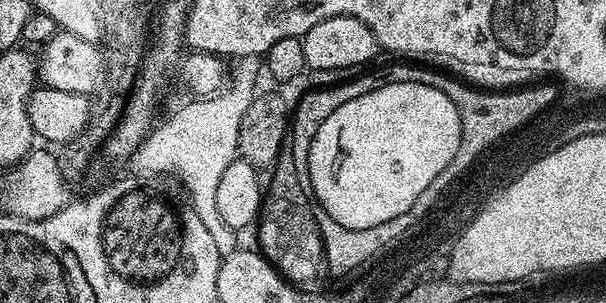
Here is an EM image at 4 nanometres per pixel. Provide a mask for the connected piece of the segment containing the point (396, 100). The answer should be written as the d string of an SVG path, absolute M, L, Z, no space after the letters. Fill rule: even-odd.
M391 79L360 98L352 98L352 102L344 102L344 106L320 122L320 130L316 130L308 154L308 188L317 207L340 222L340 226L368 230L366 224L378 224L378 220L398 216L398 212L430 184L434 172L440 171L442 164L454 156L454 148L458 148L456 102L452 102L444 90L436 90L433 86Z

